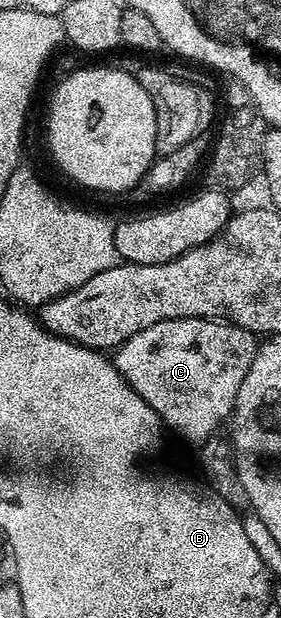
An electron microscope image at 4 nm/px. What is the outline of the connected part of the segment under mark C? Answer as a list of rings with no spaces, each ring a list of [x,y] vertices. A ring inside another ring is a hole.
[[[212,317],[164,319],[136,331],[113,350],[112,360],[132,391],[156,411],[171,434],[201,443],[234,412],[236,395],[260,341],[244,327]]]

